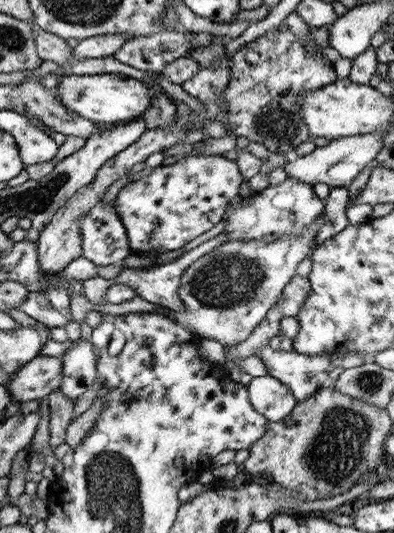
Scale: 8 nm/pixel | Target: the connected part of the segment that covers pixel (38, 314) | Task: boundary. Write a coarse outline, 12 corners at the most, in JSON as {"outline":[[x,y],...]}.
{"outline":[[29,292],[18,308],[47,327],[68,322],[46,293]]}

